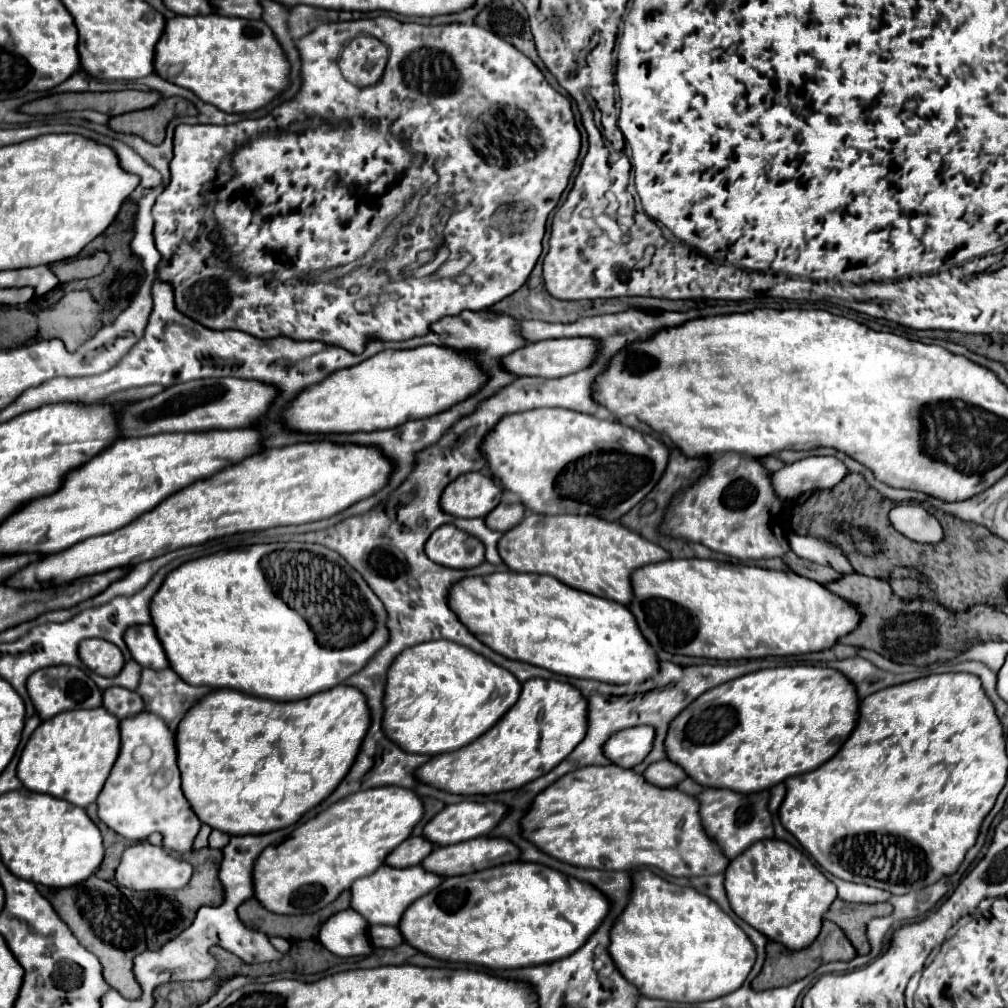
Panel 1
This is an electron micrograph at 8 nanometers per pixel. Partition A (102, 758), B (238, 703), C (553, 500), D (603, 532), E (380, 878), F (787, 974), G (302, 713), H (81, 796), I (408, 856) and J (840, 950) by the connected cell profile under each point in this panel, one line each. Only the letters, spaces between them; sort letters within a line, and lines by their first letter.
A H
B G
C
D
E
F J
I

